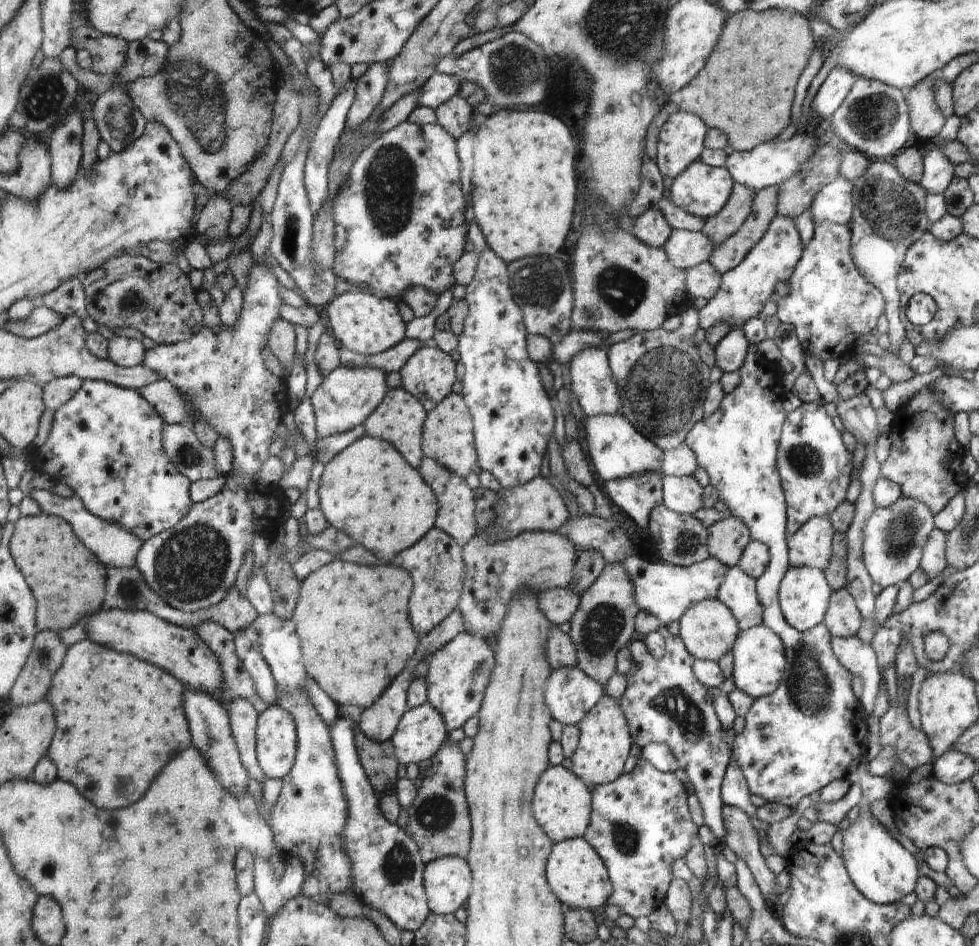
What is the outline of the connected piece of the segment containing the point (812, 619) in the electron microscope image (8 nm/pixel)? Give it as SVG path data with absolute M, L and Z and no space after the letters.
M791 566L789 568L784 580L781 582L780 605L790 626L799 631L807 631L808 629L813 629L816 624L820 625L822 620L825 620L824 614L827 613L828 600L832 600L830 594L833 594L828 583L825 571L819 568L806 566Z

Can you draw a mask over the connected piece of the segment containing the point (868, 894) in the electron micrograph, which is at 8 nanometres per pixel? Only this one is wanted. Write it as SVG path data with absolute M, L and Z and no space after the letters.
M870 812L858 815L856 822L840 834L843 837L842 856L848 864L849 874L857 889L867 899L873 903L887 905L900 903L902 898L908 896L908 892L914 892L916 878L920 876L914 856L897 838L890 836Z

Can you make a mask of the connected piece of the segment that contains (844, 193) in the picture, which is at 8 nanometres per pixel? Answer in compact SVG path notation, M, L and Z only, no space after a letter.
M842 176L825 186L809 208L812 220L848 225L853 218L853 183Z

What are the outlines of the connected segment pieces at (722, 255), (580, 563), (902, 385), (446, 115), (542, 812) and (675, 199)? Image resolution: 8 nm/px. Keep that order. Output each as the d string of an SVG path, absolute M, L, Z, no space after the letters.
M778 187L757 191L752 212L746 217L745 224L732 237L713 249L713 256L709 260L712 266L721 274L738 266L746 258L746 254L760 242L770 222L776 218L778 201Z
M598 550L580 552L574 569L574 580L569 588L576 591L578 595L586 592L594 584L594 580L602 574L606 565L605 558Z
M934 368L930 372L915 374L906 382L896 382L882 392L882 398L886 408L895 413L900 406L905 405L920 390L926 388L943 375L954 375L954 372L944 372L942 368Z
M461 95L450 97L435 110L437 123L445 127L454 138L460 138L471 126L473 108Z
M562 765L546 769L546 778L542 778L542 786L538 786L538 798L534 798L534 818L546 826L545 833L550 834L555 843L582 837L590 824L591 816L590 790L582 779Z
M694 161L680 176L674 178L670 188L670 200L682 210L688 211L698 218L716 217L729 202L733 194L732 175L726 167L711 167L704 162Z

